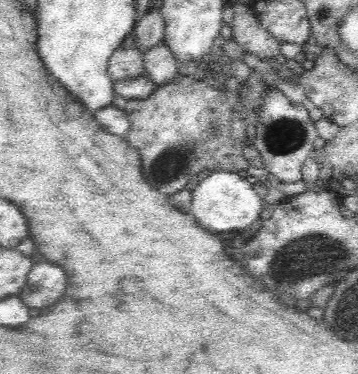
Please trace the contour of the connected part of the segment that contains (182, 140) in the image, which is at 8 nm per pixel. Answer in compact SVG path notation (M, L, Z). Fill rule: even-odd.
M252 72L244 84L236 90L227 91L224 87L207 86L203 80L194 79L194 76L178 74L172 82L157 86L154 93L145 100L128 101L123 109L130 121L126 139L130 146L138 149L142 159L142 172L150 186L172 196L178 190L188 188L186 184L190 182L190 178L202 170L212 170L212 172L226 170L236 174L242 174L248 170L250 164L242 156L246 130L254 126L254 120L257 122L262 98L272 86L268 86L264 77L257 72Z

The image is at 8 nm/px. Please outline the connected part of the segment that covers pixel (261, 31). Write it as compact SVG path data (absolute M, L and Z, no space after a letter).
M234 4L233 11L232 40L245 51L260 58L274 58L281 54L282 43L271 36L261 20L253 13L250 5Z

